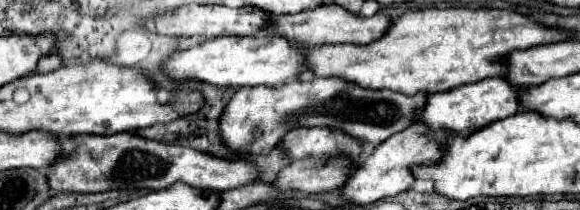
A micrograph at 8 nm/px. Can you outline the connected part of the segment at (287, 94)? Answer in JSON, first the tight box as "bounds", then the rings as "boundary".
{"bounds":[220,78,426,154],"boundary":[[[338,78],[296,80],[282,88],[252,86],[240,88],[220,114],[220,136],[224,136],[224,144],[238,154],[268,154],[280,142],[280,136],[296,126],[328,126],[342,128],[358,140],[376,146],[408,128],[414,112],[420,110],[424,102],[426,94],[408,98],[390,90],[364,90]]]}

